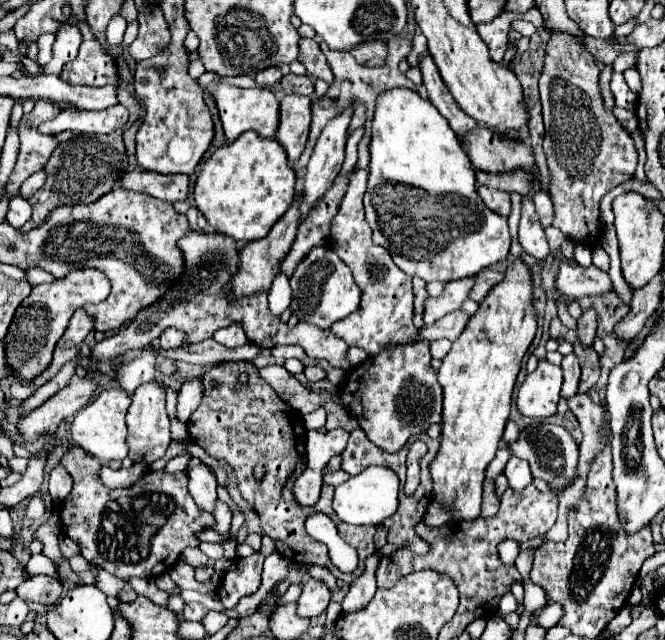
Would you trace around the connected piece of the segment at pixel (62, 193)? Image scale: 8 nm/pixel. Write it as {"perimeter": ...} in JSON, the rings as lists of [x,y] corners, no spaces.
{"perimeter":[[[123,129],[109,133],[109,135],[75,135],[75,137],[71,137],[69,141],[61,143],[53,151],[53,155],[45,167],[45,171],[47,171],[45,185],[27,199],[33,207],[33,217],[21,229],[23,231],[37,229],[45,221],[47,213],[55,207],[97,201],[101,195],[105,195],[115,185],[115,181],[123,175],[125,169],[127,169],[127,155],[125,155],[125,147],[123,147]]]}

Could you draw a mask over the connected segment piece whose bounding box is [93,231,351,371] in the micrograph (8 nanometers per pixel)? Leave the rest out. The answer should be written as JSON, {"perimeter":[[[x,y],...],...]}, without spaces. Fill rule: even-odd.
{"perimeter":[[[191,231],[191,233],[187,233],[185,237],[179,239],[177,247],[181,249],[183,261],[185,261],[185,271],[179,275],[179,281],[175,281],[173,287],[169,287],[167,293],[159,301],[155,301],[151,307],[145,307],[143,311],[139,311],[131,319],[129,325],[121,327],[113,337],[107,337],[101,343],[97,343],[95,349],[93,349],[93,357],[95,359],[115,359],[115,357],[123,355],[129,349],[141,349],[141,347],[153,343],[153,339],[157,339],[169,327],[183,331],[185,333],[185,343],[199,343],[199,341],[209,339],[217,329],[223,329],[223,327],[227,327],[231,323],[239,323],[243,327],[243,331],[247,333],[247,341],[259,345],[261,349],[271,349],[271,347],[277,347],[277,345],[301,345],[305,353],[313,359],[323,359],[331,367],[337,367],[337,369],[343,369],[343,371],[351,369],[351,363],[347,361],[347,349],[349,347],[343,341],[339,341],[339,337],[335,337],[329,329],[320,329],[305,321],[302,321],[302,324],[295,325],[293,329],[287,327],[287,323],[283,323],[279,317],[275,317],[267,309],[267,293],[265,291],[249,295],[249,297],[229,299],[227,289],[229,289],[231,277],[239,271],[237,245],[235,245],[235,241],[229,235],[225,235],[225,233],[197,233],[197,231]]]}

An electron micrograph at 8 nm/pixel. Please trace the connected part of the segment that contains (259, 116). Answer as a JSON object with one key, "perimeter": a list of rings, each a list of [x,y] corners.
{"perimeter":[[[217,85],[211,95],[215,99],[227,141],[235,141],[243,131],[249,129],[255,131],[259,137],[271,137],[271,133],[275,133],[275,121],[279,121],[279,101],[269,89],[265,87],[239,89],[231,85]]]}

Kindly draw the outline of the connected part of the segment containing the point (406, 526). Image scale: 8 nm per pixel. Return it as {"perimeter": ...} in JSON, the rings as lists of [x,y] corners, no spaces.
{"perimeter":[[[429,473],[429,477],[421,477],[421,485],[415,491],[415,495],[407,497],[401,491],[401,501],[399,501],[395,515],[389,517],[387,521],[379,523],[379,527],[387,529],[387,541],[389,543],[407,545],[413,553],[419,553],[419,555],[427,553],[427,543],[421,537],[417,537],[415,525],[421,521],[423,509],[427,509],[427,505],[431,503],[433,495],[431,495],[429,485],[433,485],[431,473]]]}

